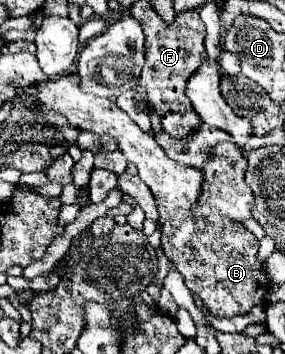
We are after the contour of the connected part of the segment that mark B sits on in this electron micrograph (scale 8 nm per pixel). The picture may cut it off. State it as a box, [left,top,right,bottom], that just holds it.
[21,75,269,317]

